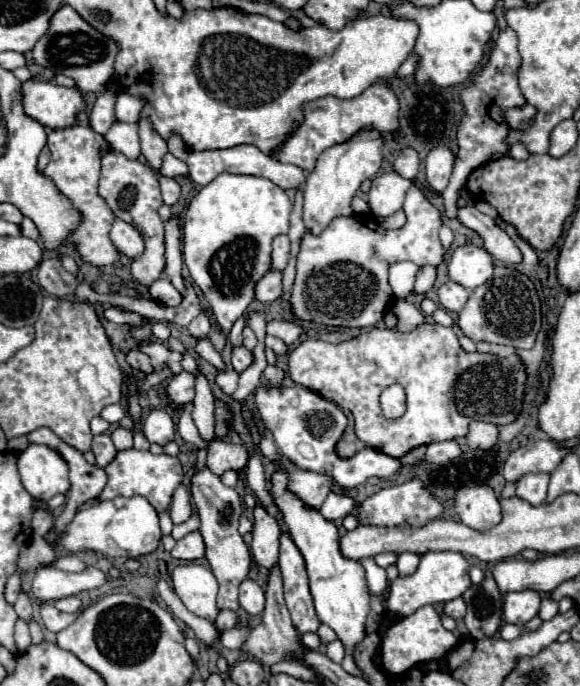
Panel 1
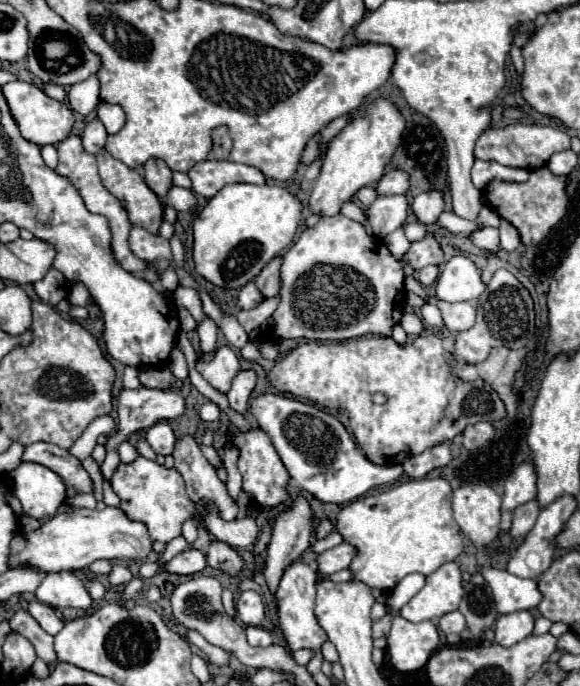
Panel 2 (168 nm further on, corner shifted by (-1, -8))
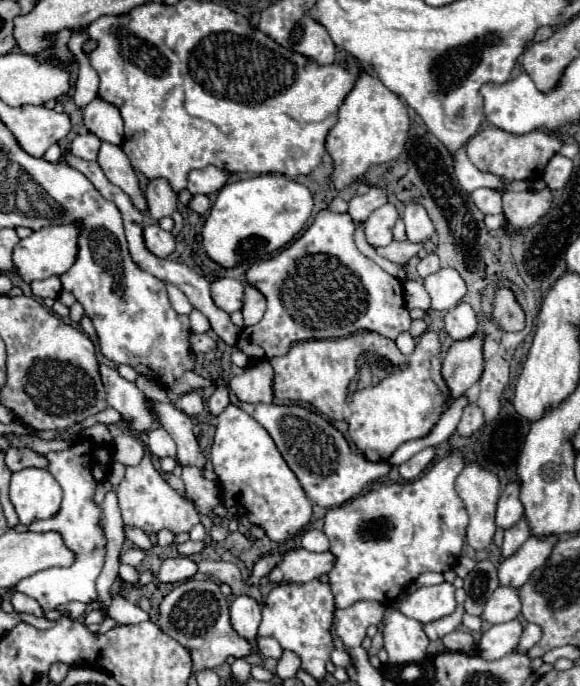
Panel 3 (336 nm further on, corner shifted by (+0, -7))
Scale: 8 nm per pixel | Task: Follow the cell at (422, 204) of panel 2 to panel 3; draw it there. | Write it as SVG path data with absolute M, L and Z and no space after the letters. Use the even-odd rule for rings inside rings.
M411 202L405 208L403 214L403 222L407 226L407 240L409 242L427 242L433 234L433 220L429 220L429 214L425 212L425 208L421 208L419 202Z

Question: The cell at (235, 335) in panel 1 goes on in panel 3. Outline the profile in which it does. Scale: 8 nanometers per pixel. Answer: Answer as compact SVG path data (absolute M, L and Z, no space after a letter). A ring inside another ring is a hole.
M221 376L215 378L215 392L213 392L213 396L209 398L207 404L209 404L211 414L215 414L215 416L219 416L223 412L223 408L229 404L229 388L227 388L227 382Z

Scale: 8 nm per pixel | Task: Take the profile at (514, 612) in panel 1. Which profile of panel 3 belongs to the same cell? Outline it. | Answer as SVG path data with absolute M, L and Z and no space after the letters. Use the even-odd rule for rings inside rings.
M509 620L505 624L495 624L483 632L479 640L479 656L485 660L497 660L513 652L519 644L523 626L519 620Z

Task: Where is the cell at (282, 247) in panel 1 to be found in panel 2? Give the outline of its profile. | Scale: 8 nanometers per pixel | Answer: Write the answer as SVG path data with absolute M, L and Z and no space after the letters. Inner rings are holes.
M274 257L274 259L260 271L260 275L254 279L258 291L260 291L266 299L270 299L270 297L274 297L274 295L278 293L278 285L280 285L280 281L278 281L280 261L282 261L282 257Z

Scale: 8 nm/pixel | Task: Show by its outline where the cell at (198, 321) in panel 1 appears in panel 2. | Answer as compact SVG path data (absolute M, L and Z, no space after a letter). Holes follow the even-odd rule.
M176 287L176 291L172 293L174 295L174 303L176 303L176 307L184 307L184 309L188 309L190 311L190 315L196 319L196 321L200 321L202 317L204 317L204 313L202 313L202 303L200 303L200 299L198 299L198 293L196 293L196 289L190 289L190 287Z

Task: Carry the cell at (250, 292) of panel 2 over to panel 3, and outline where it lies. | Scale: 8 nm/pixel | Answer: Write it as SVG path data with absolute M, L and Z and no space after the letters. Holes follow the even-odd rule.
M219 278L211 284L211 294L213 294L215 304L231 314L235 310L241 310L245 286L243 282L233 280L233 278Z

